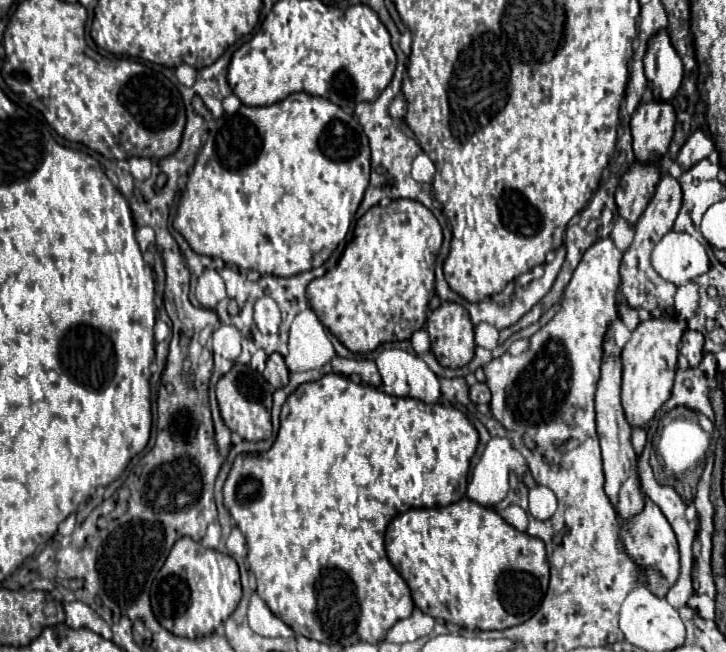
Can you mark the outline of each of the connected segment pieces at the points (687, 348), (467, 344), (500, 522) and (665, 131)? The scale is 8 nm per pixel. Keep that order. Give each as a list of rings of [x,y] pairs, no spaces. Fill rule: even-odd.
[[[687,330],[681,342],[681,354],[687,358],[691,368],[697,368],[703,358],[703,334]]]
[[[443,302],[427,320],[431,352],[447,368],[469,364],[475,350],[473,324],[469,312],[455,302]]]
[[[463,498],[463,500],[455,502],[455,504],[445,506],[445,508],[441,508],[441,506],[437,506],[437,508],[413,508],[409,512],[405,512],[405,514],[395,516],[389,522],[389,528],[385,532],[385,550],[387,550],[387,556],[389,556],[391,564],[395,566],[395,570],[407,582],[407,586],[411,590],[411,596],[413,596],[413,602],[421,612],[425,612],[425,614],[429,614],[433,618],[441,618],[441,620],[445,620],[445,624],[457,624],[457,626],[467,628],[467,630],[507,630],[507,628],[523,624],[525,620],[529,620],[539,610],[539,606],[541,606],[541,602],[545,598],[547,586],[549,586],[549,564],[547,564],[543,540],[515,530],[493,508],[485,508],[485,506],[481,506],[481,504],[477,504],[477,502],[469,500],[469,498]]]
[[[641,102],[629,124],[635,160],[649,160],[651,164],[659,162],[669,148],[673,124],[675,112],[669,102]]]

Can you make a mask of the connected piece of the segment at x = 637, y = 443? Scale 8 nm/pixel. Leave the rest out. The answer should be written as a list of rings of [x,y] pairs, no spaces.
[[[633,428],[633,448],[637,452],[637,456],[641,454],[643,446],[645,446],[645,438],[647,438],[647,428]]]

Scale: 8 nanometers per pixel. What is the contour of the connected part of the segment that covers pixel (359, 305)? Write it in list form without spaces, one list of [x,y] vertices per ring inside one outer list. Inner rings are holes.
[[[393,200],[389,206],[373,206],[365,216],[361,216],[353,230],[353,242],[346,246],[339,272],[337,266],[327,270],[321,278],[315,278],[309,288],[311,308],[317,312],[319,320],[333,332],[333,336],[345,344],[351,352],[373,352],[379,344],[409,340],[411,334],[425,326],[429,292],[435,286],[435,258],[443,242],[443,232],[433,216],[417,200]]]

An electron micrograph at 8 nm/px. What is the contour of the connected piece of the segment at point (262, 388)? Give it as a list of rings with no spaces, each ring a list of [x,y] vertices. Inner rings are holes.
[[[235,364],[221,380],[217,382],[217,400],[221,408],[223,422],[241,438],[255,442],[271,436],[271,404],[273,404],[275,388],[263,378],[263,374],[251,370],[245,364]]]

